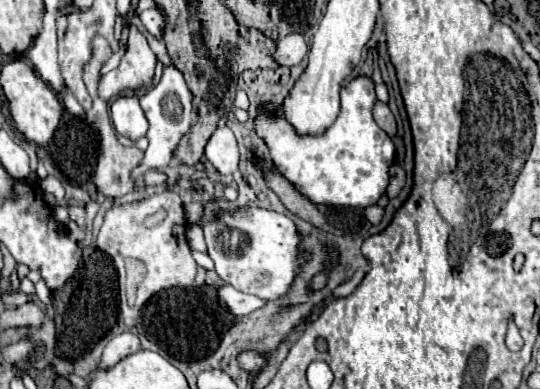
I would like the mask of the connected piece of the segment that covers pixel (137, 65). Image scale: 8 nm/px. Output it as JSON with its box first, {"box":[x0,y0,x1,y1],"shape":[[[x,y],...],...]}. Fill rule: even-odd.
{"box":[98,30,156,102],"shape":[[[130,30],[128,50],[120,66],[100,78],[98,94],[102,100],[110,102],[118,94],[132,90],[140,84],[148,84],[154,76],[156,54],[150,50],[146,38],[138,30]]]}

